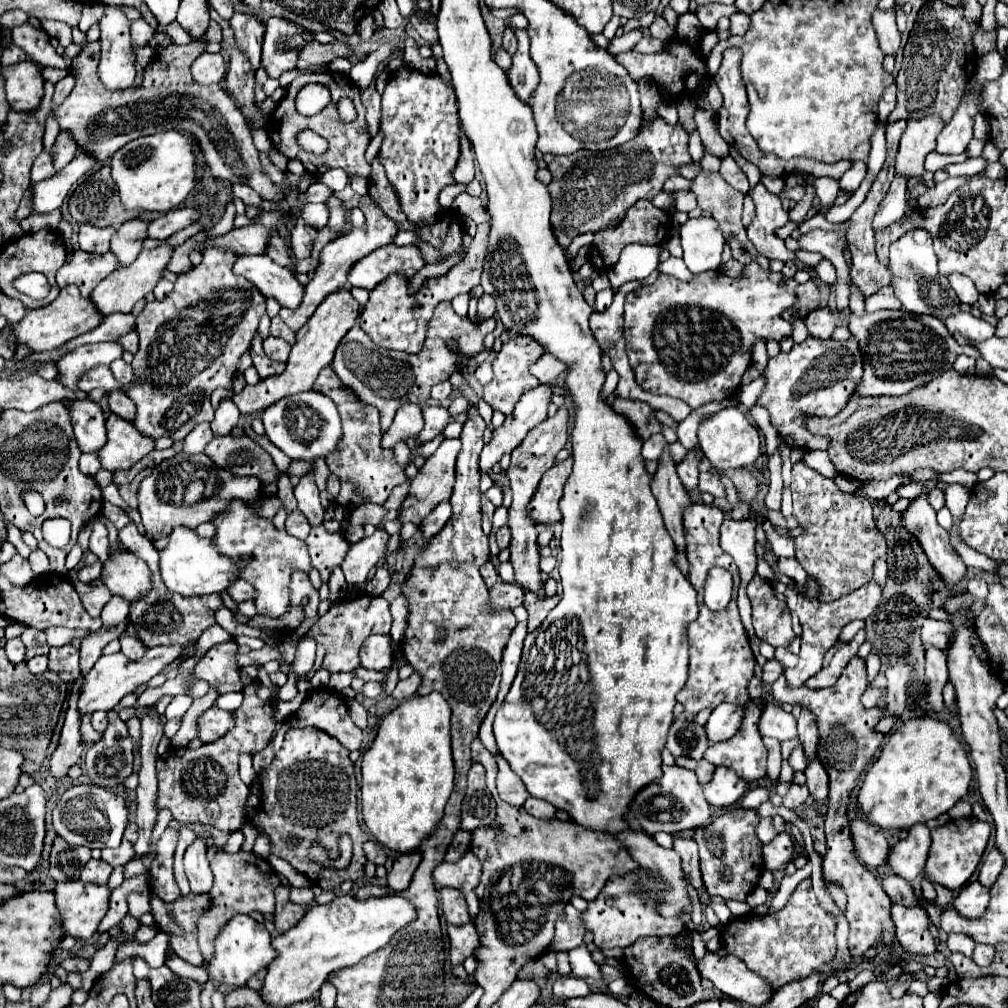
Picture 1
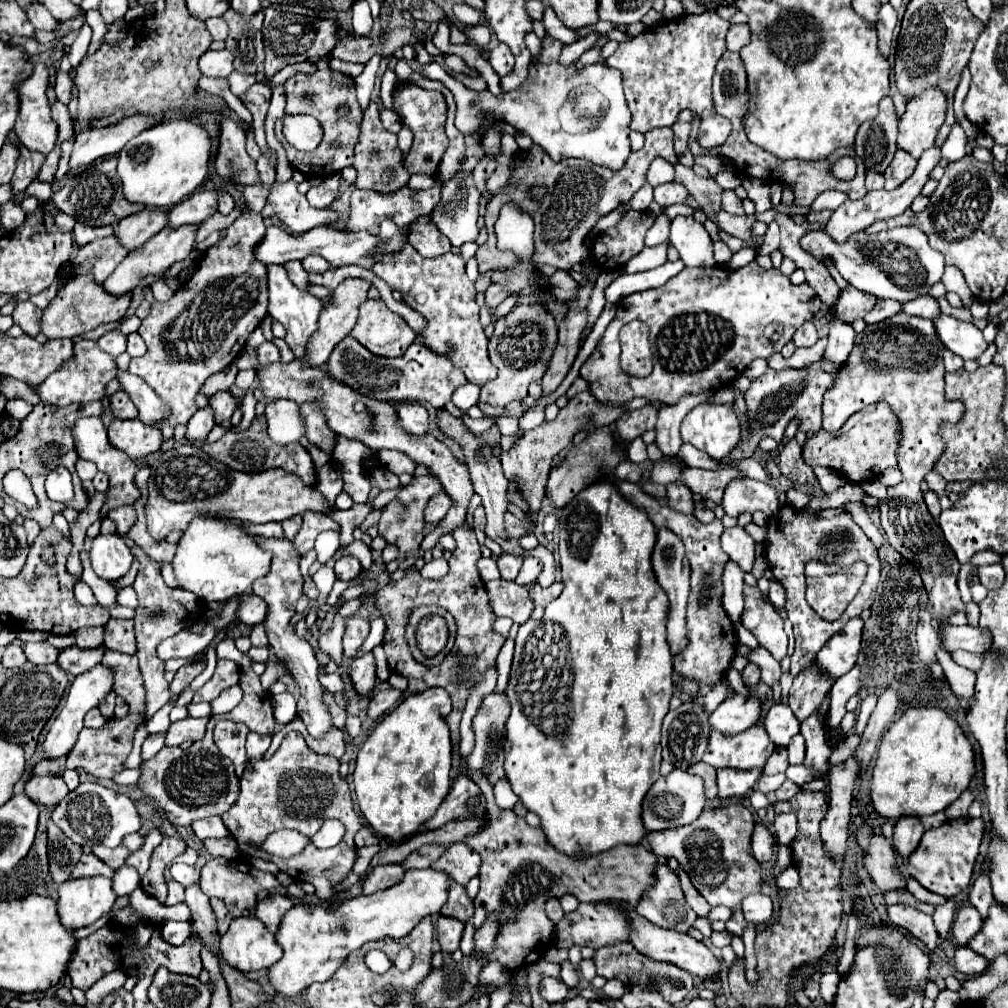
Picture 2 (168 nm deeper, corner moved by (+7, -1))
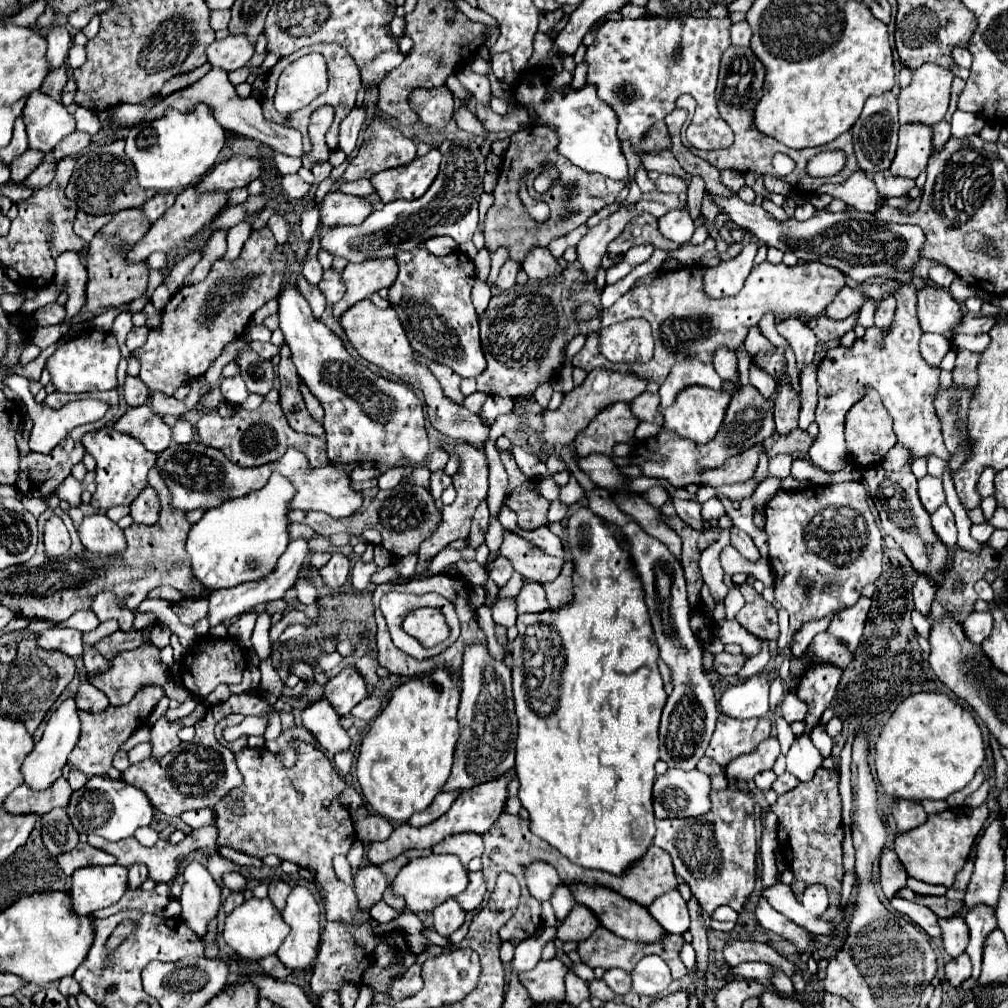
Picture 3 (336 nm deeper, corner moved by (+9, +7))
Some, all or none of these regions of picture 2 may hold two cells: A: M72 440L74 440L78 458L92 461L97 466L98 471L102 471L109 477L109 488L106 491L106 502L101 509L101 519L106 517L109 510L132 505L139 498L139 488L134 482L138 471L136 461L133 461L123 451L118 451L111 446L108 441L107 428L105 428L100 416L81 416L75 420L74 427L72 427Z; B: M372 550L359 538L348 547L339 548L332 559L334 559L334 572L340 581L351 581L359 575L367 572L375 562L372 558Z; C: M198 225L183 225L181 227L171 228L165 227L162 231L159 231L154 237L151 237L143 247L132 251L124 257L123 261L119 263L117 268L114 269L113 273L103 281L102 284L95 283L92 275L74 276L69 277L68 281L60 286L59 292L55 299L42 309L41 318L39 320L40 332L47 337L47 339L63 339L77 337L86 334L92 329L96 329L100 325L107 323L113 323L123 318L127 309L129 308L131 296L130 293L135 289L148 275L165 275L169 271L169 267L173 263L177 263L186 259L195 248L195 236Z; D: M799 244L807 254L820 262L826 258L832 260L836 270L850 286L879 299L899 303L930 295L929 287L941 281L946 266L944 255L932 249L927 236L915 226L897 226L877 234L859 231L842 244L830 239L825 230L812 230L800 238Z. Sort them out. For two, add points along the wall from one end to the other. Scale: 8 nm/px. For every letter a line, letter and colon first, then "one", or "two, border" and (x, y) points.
A: one
B: two, border (336, 561), (343, 554), (350, 554), (359, 561), (363, 572)
C: two, border (102, 284), (101, 286), (111, 295), (129, 294)
D: one

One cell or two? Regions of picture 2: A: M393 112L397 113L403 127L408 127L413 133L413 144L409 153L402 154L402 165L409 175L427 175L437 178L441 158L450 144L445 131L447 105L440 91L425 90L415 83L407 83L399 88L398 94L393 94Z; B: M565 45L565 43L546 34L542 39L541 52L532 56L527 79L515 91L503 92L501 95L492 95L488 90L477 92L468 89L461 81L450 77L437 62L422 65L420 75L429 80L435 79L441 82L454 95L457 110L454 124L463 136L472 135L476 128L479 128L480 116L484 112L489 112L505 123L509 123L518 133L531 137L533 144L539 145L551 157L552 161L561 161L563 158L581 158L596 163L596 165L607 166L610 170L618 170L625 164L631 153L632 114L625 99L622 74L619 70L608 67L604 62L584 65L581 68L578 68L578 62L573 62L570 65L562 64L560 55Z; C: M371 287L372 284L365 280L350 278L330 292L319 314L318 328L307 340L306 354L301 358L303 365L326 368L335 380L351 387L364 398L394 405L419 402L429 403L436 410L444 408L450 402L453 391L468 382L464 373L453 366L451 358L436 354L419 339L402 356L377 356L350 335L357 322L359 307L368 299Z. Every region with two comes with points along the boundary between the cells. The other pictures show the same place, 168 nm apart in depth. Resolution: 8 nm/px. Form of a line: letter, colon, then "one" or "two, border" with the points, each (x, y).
A: one
B: one
C: two, border (349, 334), (333, 348), (324, 366)

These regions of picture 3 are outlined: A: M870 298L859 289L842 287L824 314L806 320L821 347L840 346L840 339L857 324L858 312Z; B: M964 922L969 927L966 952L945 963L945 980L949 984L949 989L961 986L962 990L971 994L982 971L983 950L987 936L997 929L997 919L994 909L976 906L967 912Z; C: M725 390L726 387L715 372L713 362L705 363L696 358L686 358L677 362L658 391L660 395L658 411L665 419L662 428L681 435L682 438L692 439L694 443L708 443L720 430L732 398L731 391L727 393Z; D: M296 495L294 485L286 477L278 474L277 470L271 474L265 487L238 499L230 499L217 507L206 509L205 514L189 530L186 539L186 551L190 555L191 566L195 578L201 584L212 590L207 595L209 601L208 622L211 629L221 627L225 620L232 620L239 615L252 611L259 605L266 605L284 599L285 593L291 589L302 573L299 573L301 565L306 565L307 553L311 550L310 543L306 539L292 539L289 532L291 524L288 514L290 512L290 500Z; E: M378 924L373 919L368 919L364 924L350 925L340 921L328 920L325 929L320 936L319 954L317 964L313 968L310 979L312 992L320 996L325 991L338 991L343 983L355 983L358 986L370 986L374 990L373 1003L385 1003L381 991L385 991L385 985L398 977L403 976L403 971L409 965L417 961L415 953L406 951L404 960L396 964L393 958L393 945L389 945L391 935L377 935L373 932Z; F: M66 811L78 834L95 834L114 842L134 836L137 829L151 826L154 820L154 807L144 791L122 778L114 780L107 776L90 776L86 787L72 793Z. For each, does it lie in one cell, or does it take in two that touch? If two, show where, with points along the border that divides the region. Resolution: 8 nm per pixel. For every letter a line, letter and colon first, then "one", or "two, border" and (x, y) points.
A: two, border (857, 313), (854, 312), (840, 320), (832, 319), (823, 314)
B: two, border (966, 951), (971, 963), (971, 971), (970, 975), (961, 985)
C: two, border (724, 386), (711, 388), (704, 385), (689, 385), (675, 397), (669, 406), (660, 406)
D: two, border (292, 539), (278, 558), (273, 569), (261, 578), (241, 582), (228, 588), (212, 590)
E: one
F: one

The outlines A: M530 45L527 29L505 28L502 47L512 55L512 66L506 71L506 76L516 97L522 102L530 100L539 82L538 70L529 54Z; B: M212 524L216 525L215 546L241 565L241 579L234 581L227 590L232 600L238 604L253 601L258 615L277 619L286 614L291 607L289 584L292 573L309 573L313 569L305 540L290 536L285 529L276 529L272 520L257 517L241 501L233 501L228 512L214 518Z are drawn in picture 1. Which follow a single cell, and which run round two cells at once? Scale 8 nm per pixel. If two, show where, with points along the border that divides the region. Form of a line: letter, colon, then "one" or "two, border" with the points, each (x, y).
A: two, border (511, 27), (516, 39), (516, 48), (512, 56)
B: two, border (241, 579), (245, 579), (254, 589), (254, 601)

